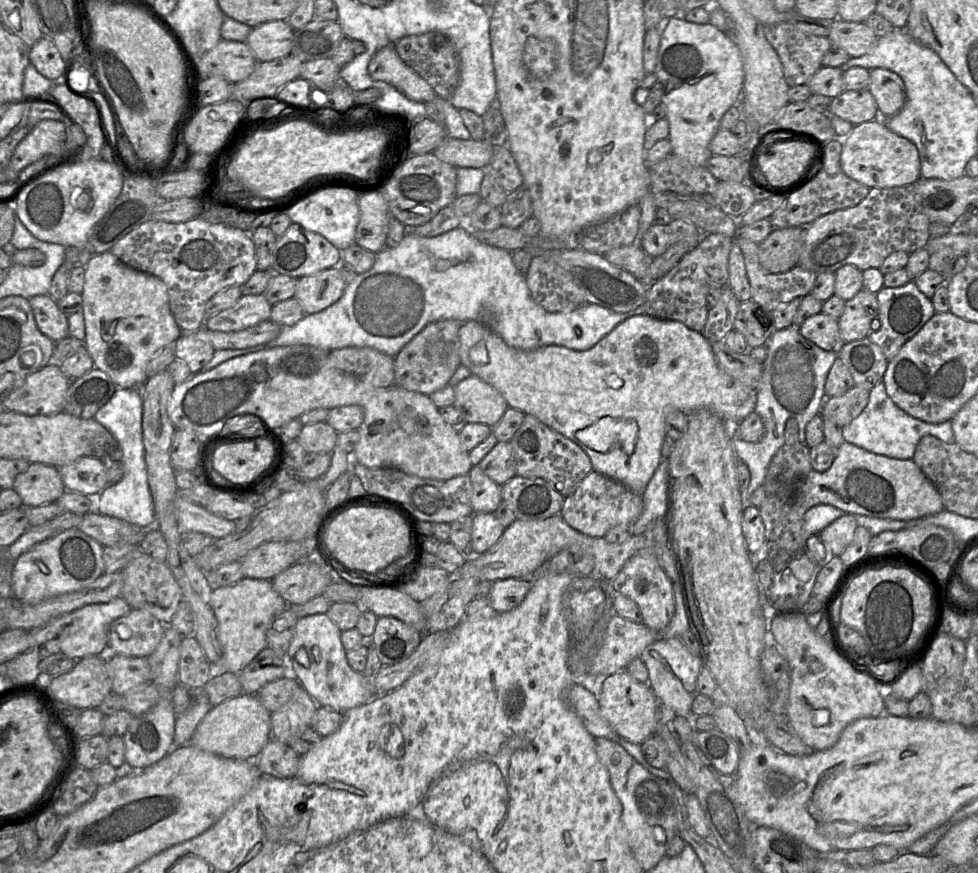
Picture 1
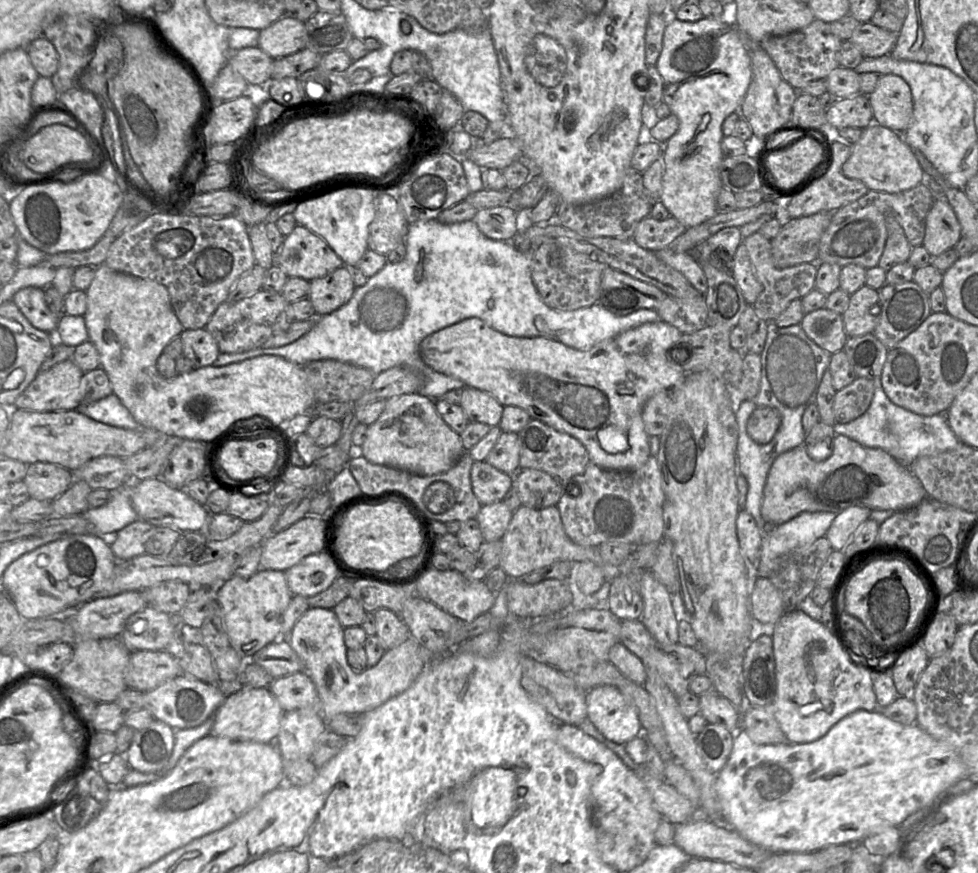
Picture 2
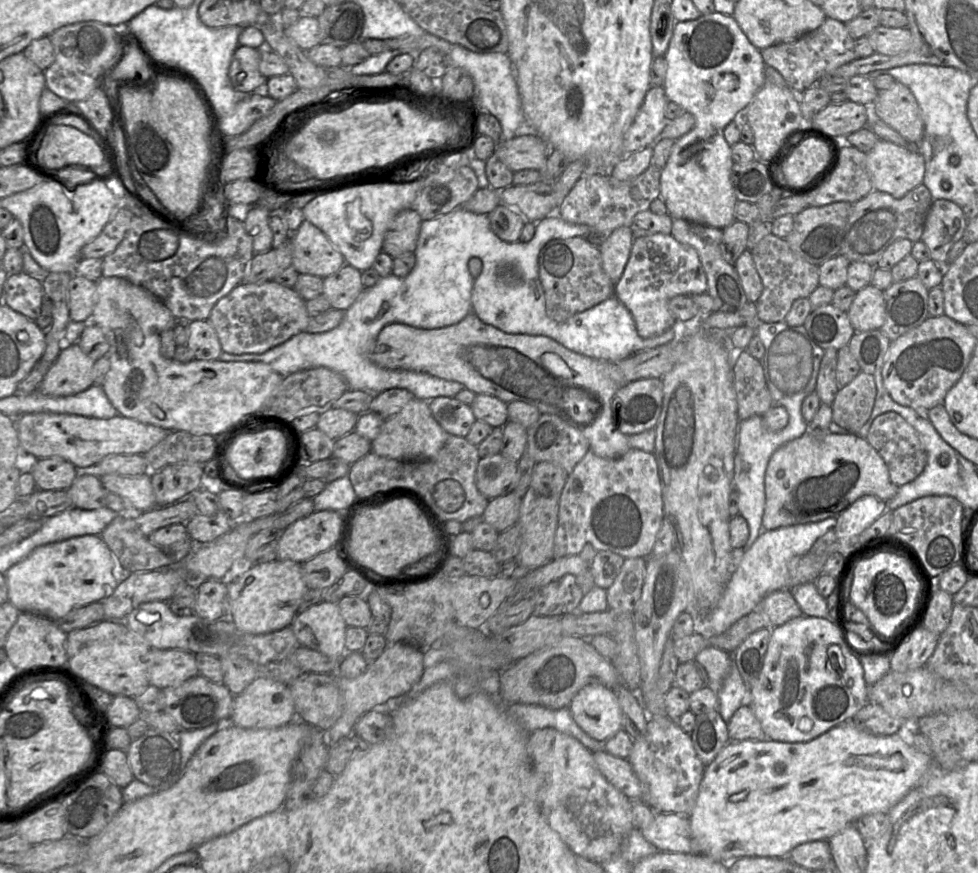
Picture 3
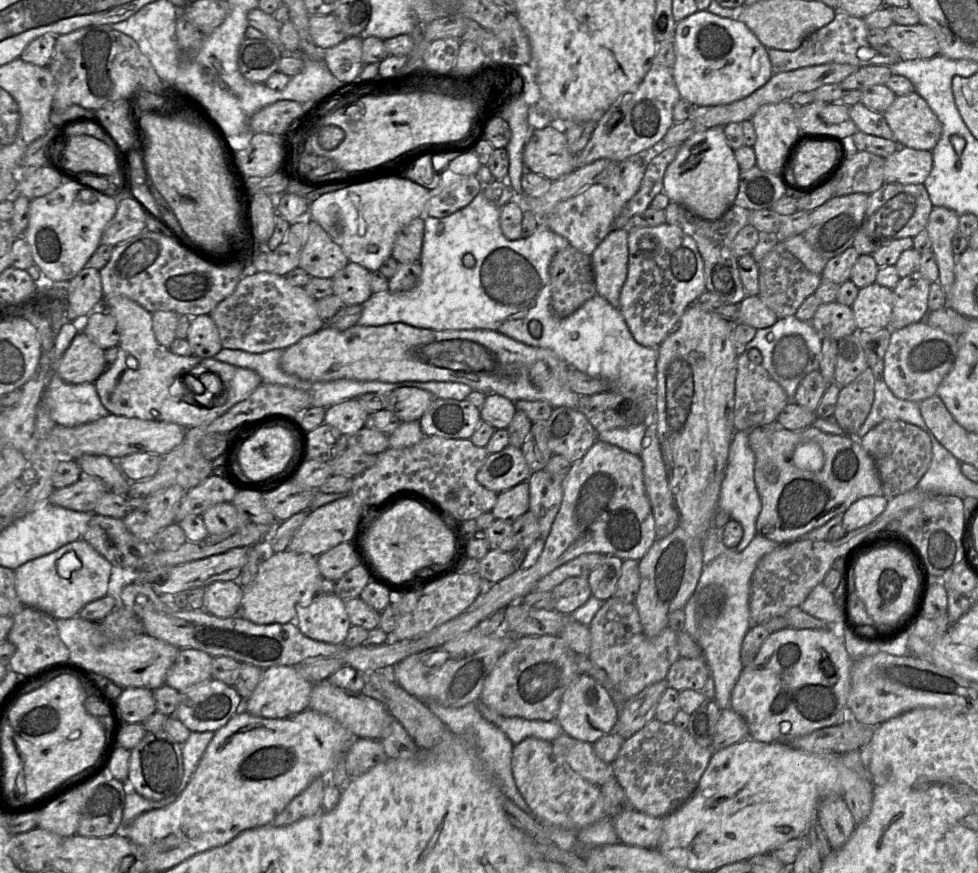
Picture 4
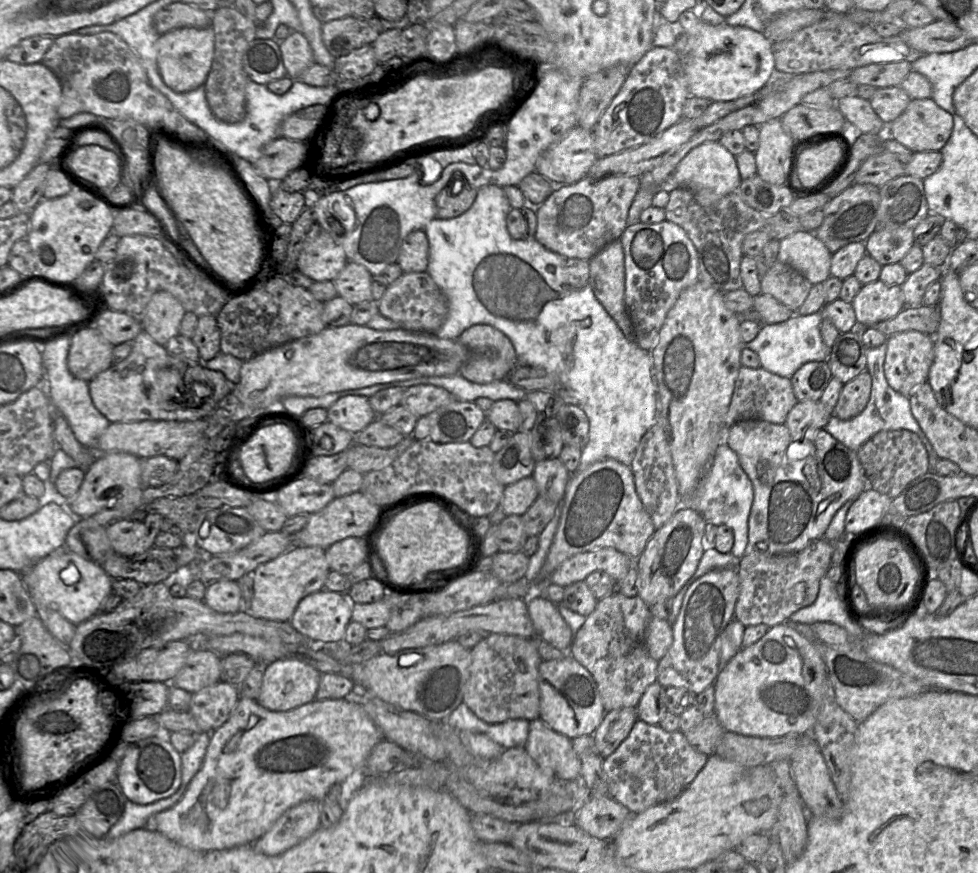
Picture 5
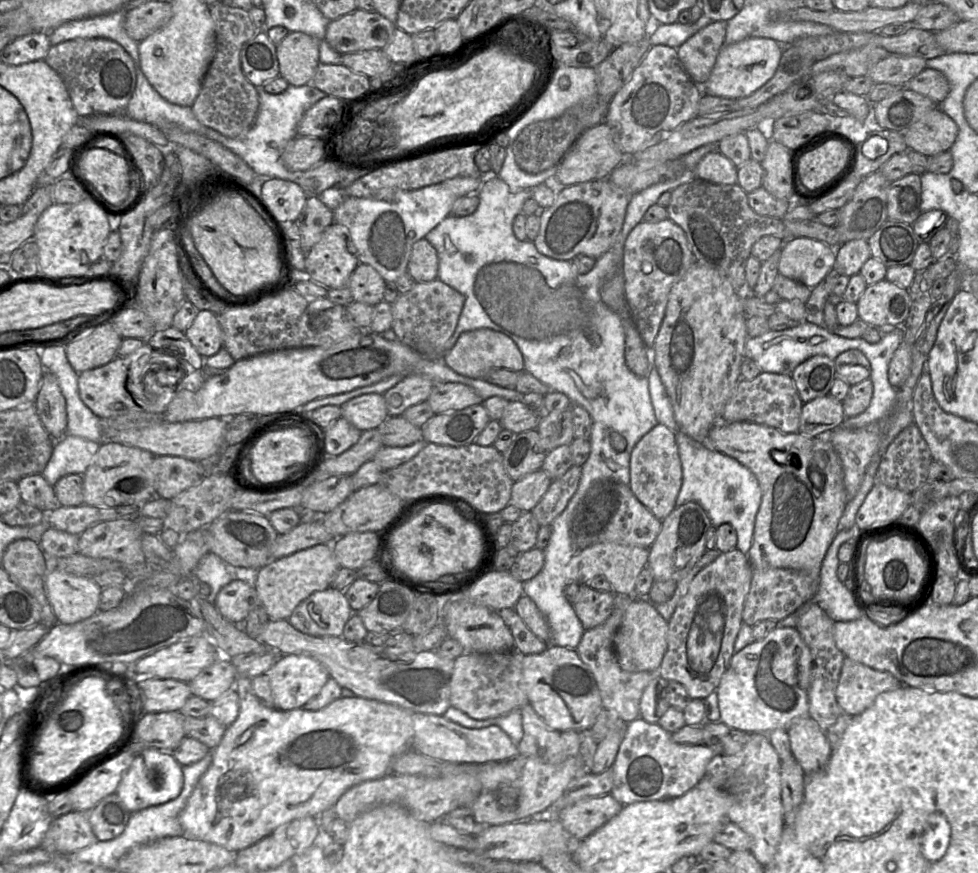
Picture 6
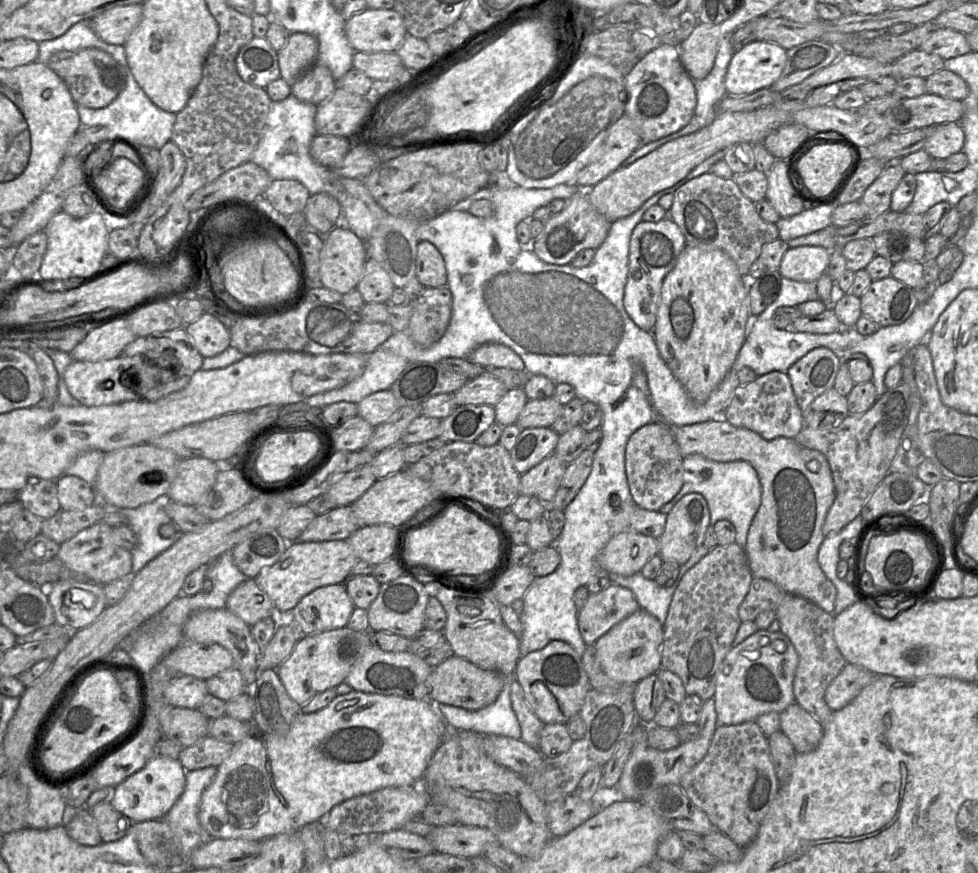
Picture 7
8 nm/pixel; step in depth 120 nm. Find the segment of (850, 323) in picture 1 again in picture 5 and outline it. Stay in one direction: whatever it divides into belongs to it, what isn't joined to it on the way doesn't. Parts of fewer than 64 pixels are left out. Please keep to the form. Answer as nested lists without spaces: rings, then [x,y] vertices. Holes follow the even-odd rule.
[[[876,280],[862,285],[860,291],[851,302],[858,325],[872,327],[873,325],[890,320],[905,308],[905,298],[899,285],[888,285],[881,280]]]

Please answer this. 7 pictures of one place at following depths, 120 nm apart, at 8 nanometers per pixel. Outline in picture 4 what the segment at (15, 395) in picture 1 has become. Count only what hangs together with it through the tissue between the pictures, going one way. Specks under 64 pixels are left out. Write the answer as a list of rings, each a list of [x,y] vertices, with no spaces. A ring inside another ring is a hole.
[[[79,332],[65,353],[54,359],[54,373],[69,384],[94,383],[106,369],[104,352]]]

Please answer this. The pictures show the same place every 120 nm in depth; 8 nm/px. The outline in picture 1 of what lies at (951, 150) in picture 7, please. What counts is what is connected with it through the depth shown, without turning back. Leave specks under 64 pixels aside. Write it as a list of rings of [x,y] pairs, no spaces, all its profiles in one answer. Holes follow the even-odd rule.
[[[883,68],[869,70],[870,85],[868,87],[880,115],[885,118],[896,115],[906,102],[906,88],[903,80],[896,73]]]

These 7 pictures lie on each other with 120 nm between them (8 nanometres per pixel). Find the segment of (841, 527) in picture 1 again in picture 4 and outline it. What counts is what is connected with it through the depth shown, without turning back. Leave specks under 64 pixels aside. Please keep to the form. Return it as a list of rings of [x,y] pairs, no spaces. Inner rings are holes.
[[[884,494],[863,497],[844,512],[841,525],[846,533],[874,521],[886,508],[888,498]]]

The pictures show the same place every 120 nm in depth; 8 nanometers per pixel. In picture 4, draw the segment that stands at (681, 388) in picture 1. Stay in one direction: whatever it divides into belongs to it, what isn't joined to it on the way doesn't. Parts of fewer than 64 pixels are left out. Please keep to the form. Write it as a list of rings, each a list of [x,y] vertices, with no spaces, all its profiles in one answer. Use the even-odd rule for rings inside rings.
[[[390,323],[382,326],[354,325],[338,330],[325,325],[283,350],[281,369],[291,375],[312,382],[334,380],[380,381],[388,383],[404,381],[457,382],[470,386],[484,394],[498,394],[510,400],[545,401],[554,408],[578,408],[580,394],[567,384],[569,365],[555,352],[518,342],[497,331],[475,330],[432,330],[410,326],[405,323]]]

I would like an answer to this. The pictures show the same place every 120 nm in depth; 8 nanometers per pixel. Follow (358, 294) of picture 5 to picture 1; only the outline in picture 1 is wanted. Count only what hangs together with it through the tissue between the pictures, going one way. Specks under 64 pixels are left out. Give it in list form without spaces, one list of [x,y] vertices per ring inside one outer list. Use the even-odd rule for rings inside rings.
[[[332,267],[318,274],[299,278],[294,298],[305,314],[318,313],[337,302],[346,285],[339,267]]]

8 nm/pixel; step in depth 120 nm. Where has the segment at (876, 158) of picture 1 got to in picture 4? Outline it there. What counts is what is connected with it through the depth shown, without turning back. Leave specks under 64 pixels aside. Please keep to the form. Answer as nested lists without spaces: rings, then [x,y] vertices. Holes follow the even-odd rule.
[[[900,146],[885,158],[884,182],[923,184],[933,167],[931,151]]]

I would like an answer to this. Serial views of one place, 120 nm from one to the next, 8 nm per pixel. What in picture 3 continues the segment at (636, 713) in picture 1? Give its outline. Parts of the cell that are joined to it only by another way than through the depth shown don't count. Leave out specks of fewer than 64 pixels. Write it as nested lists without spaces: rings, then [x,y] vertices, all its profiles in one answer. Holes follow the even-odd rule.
[[[603,684],[583,687],[568,707],[577,725],[597,741],[605,742],[623,728],[617,696]]]

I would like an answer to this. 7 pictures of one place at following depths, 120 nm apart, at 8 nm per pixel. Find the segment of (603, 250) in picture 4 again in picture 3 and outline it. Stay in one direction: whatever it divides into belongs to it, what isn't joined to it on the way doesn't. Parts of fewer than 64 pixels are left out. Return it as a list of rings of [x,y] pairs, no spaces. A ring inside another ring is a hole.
[[[622,226],[605,236],[598,245],[603,269],[614,284],[618,282],[625,270],[633,241],[631,228]]]

